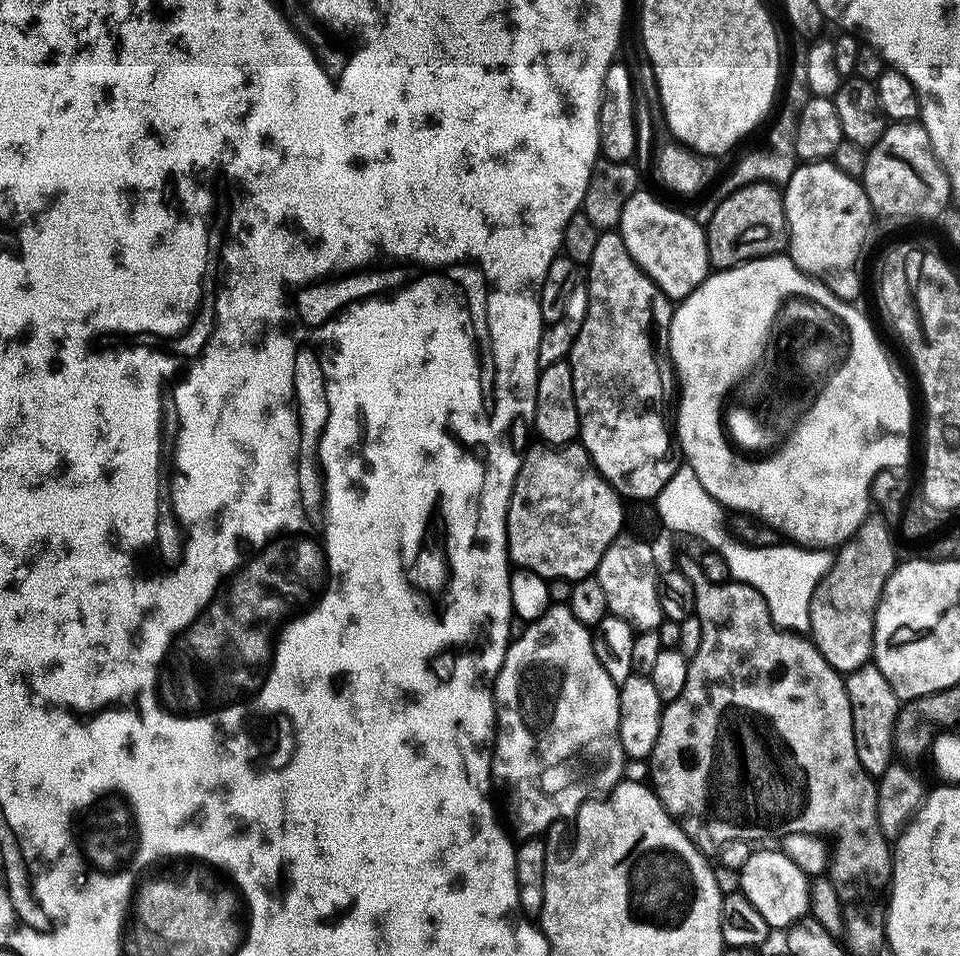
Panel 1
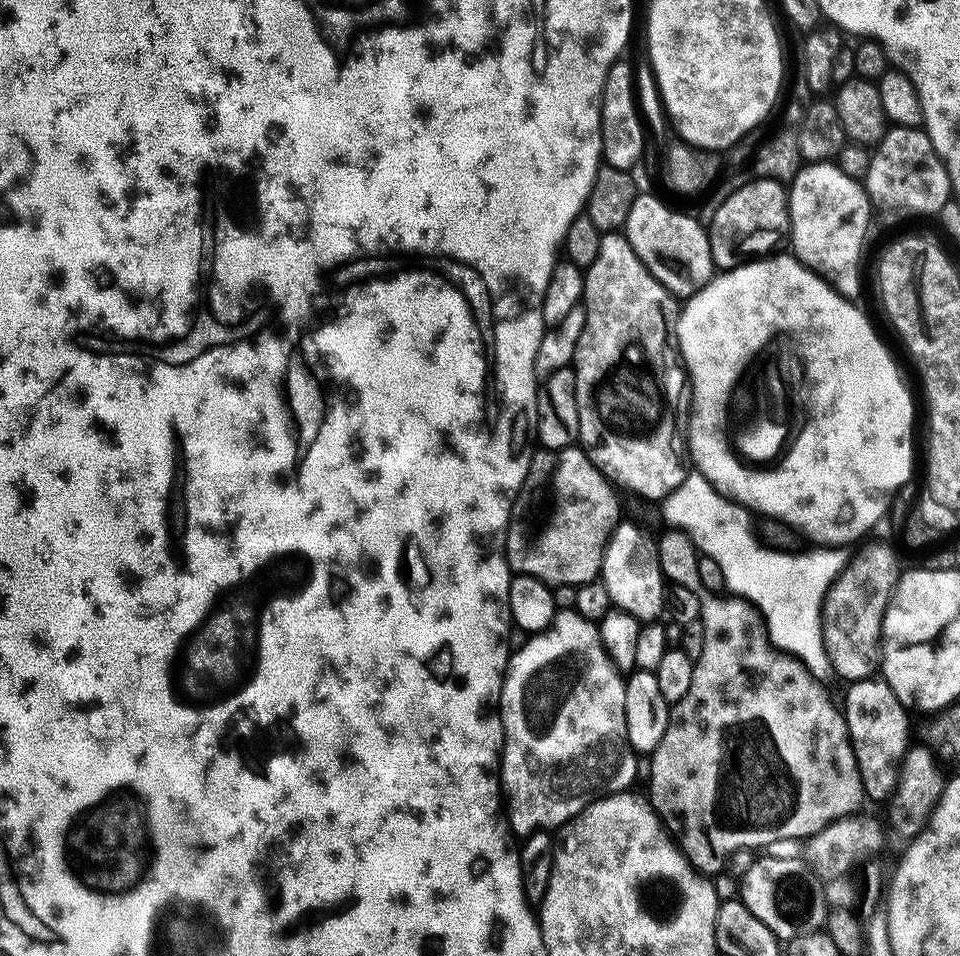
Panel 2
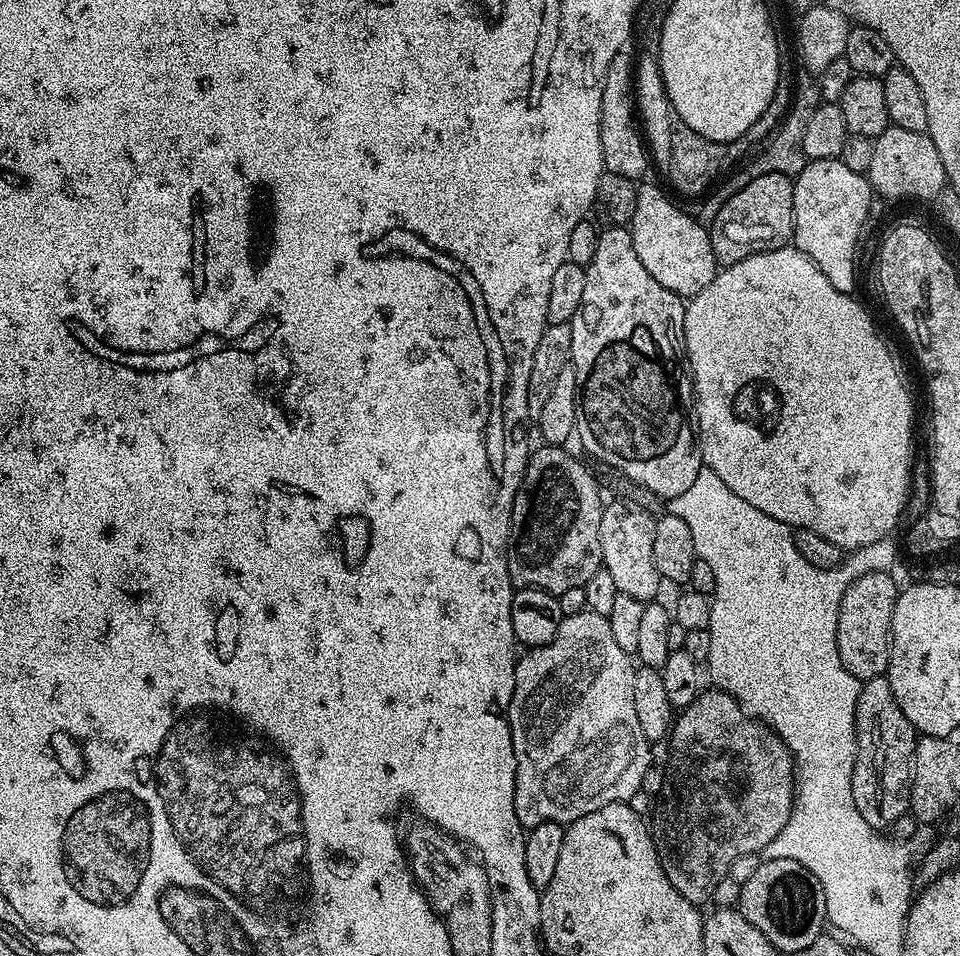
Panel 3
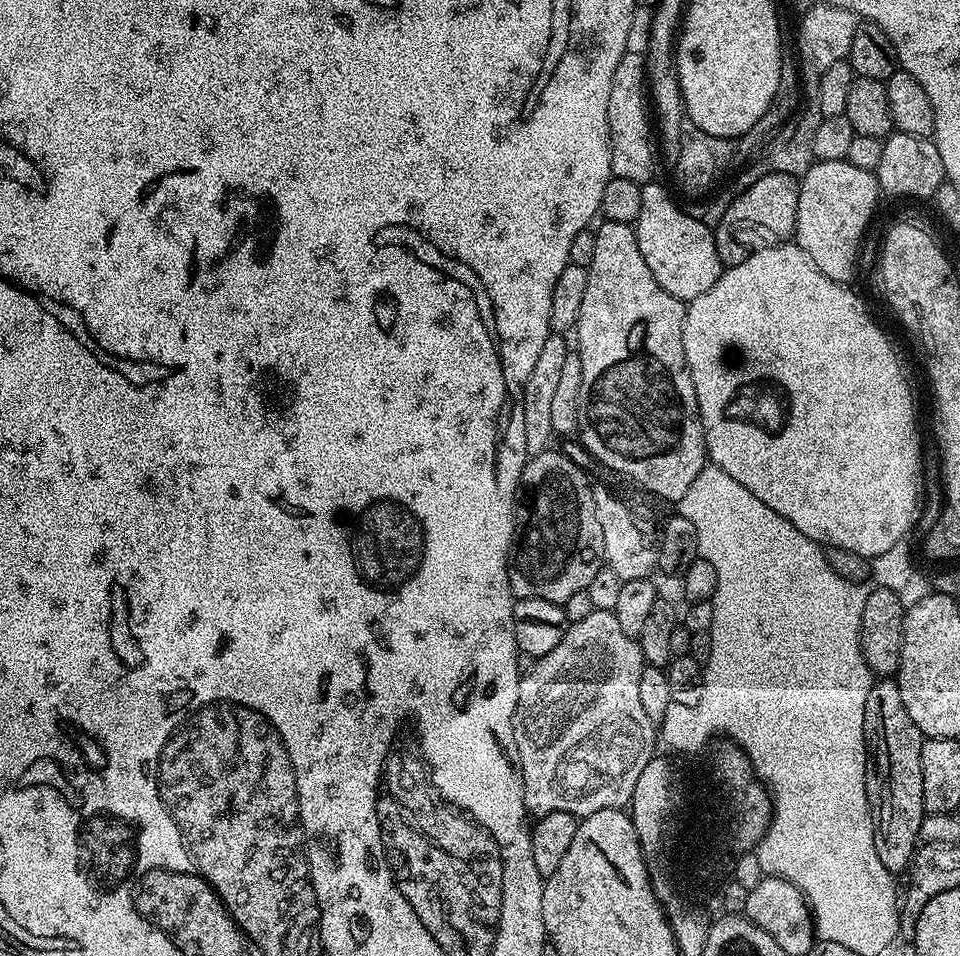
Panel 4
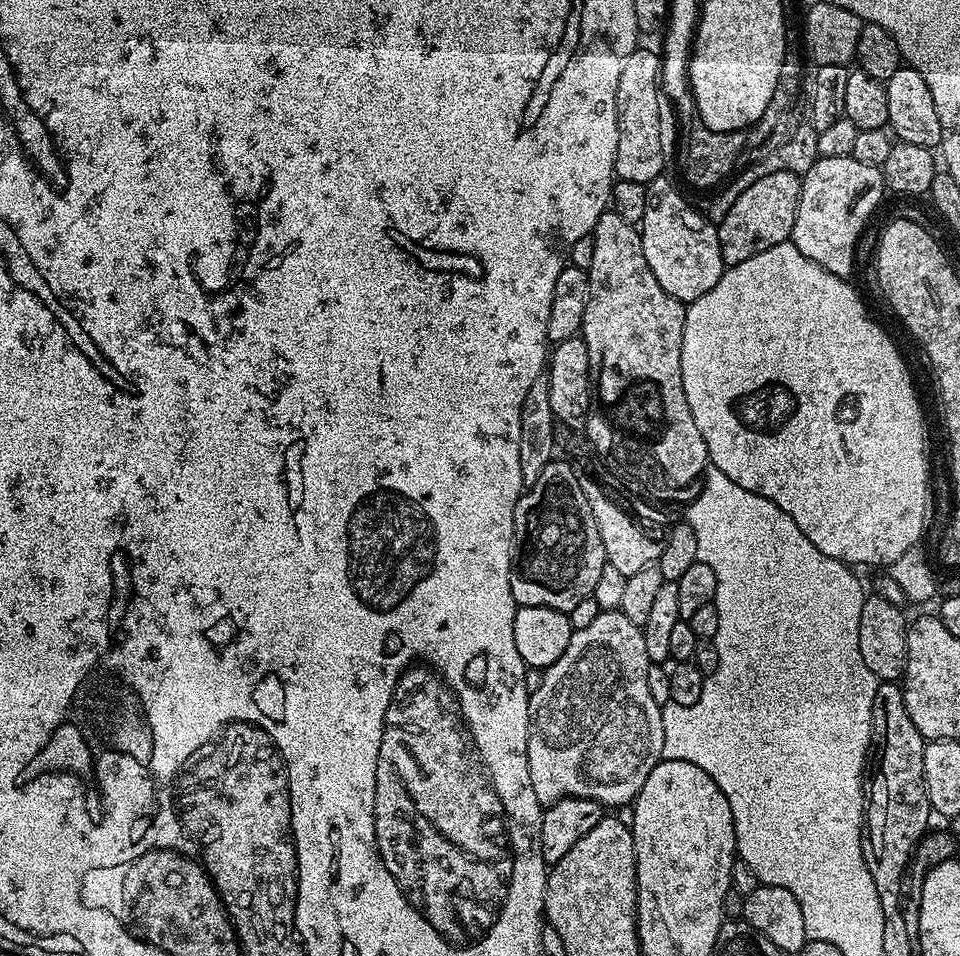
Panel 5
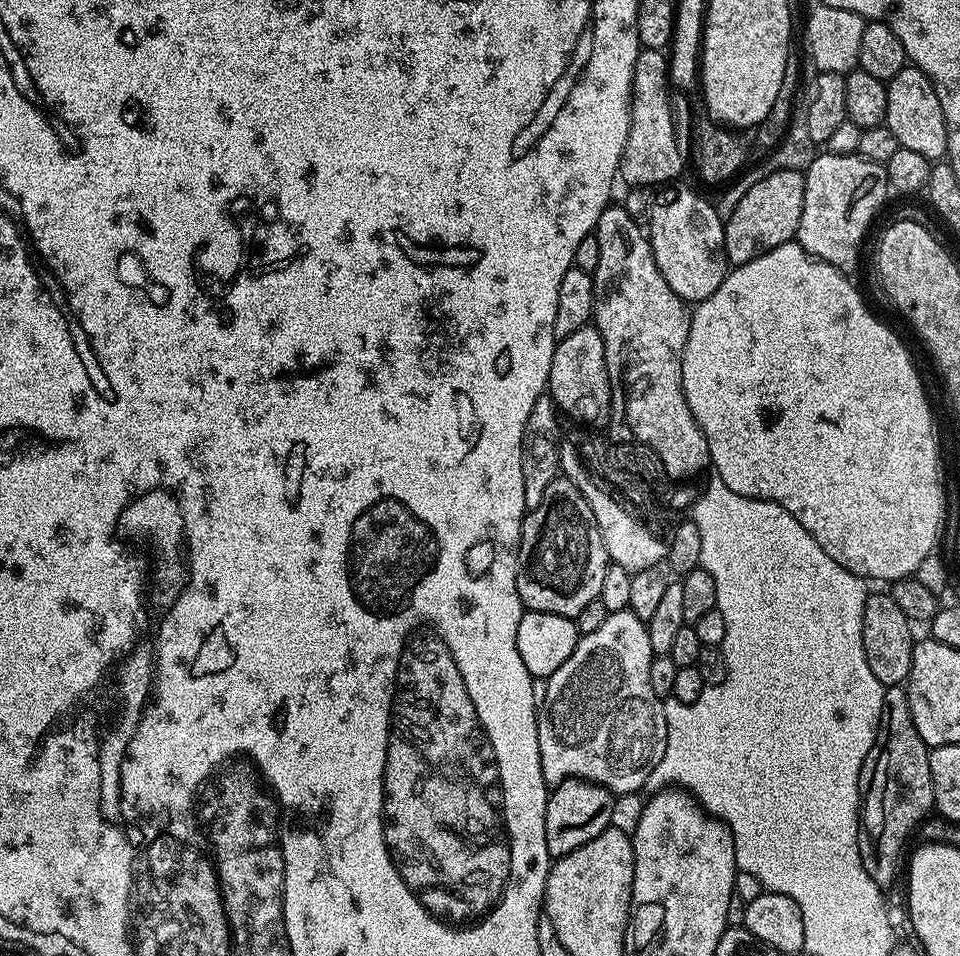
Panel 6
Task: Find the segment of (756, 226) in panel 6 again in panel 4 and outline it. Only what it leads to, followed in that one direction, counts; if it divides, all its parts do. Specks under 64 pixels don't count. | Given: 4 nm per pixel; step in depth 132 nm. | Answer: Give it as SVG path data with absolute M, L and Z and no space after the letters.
M766 174L745 192L733 195L726 214L714 225L716 249L725 269L746 262L763 248L774 248L793 239L798 218L800 180L790 174Z

